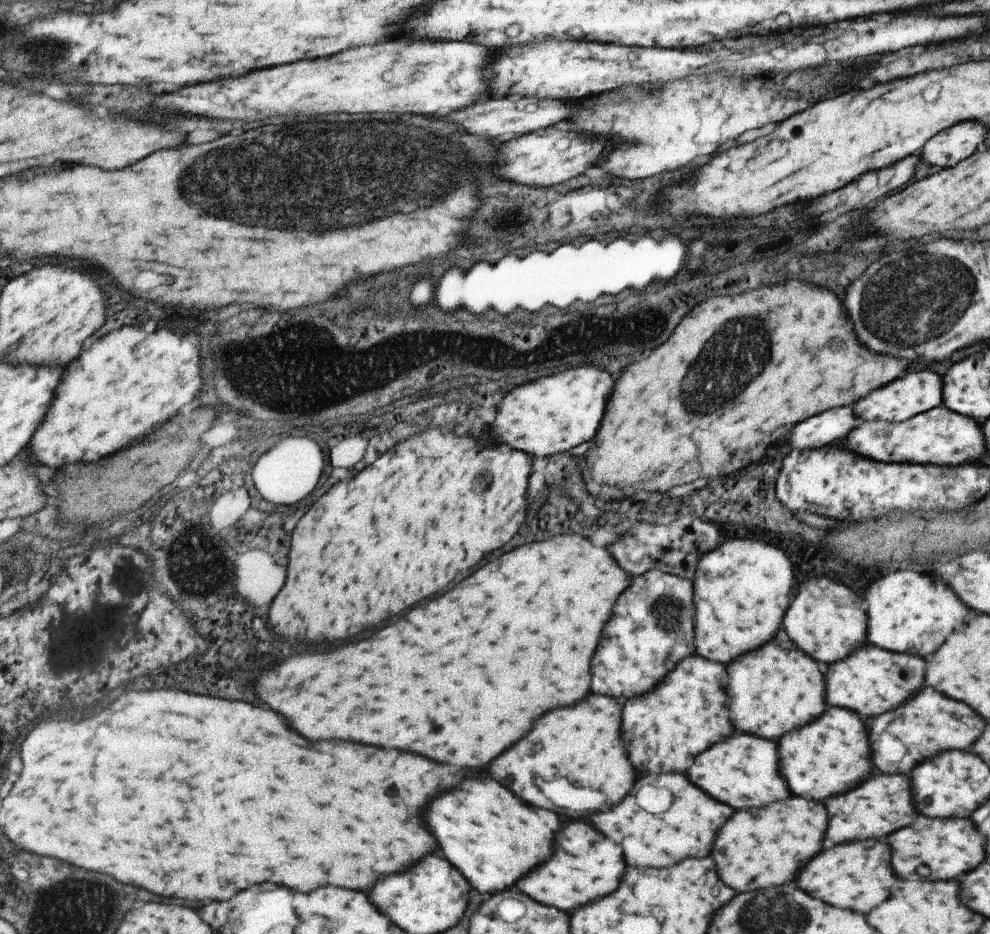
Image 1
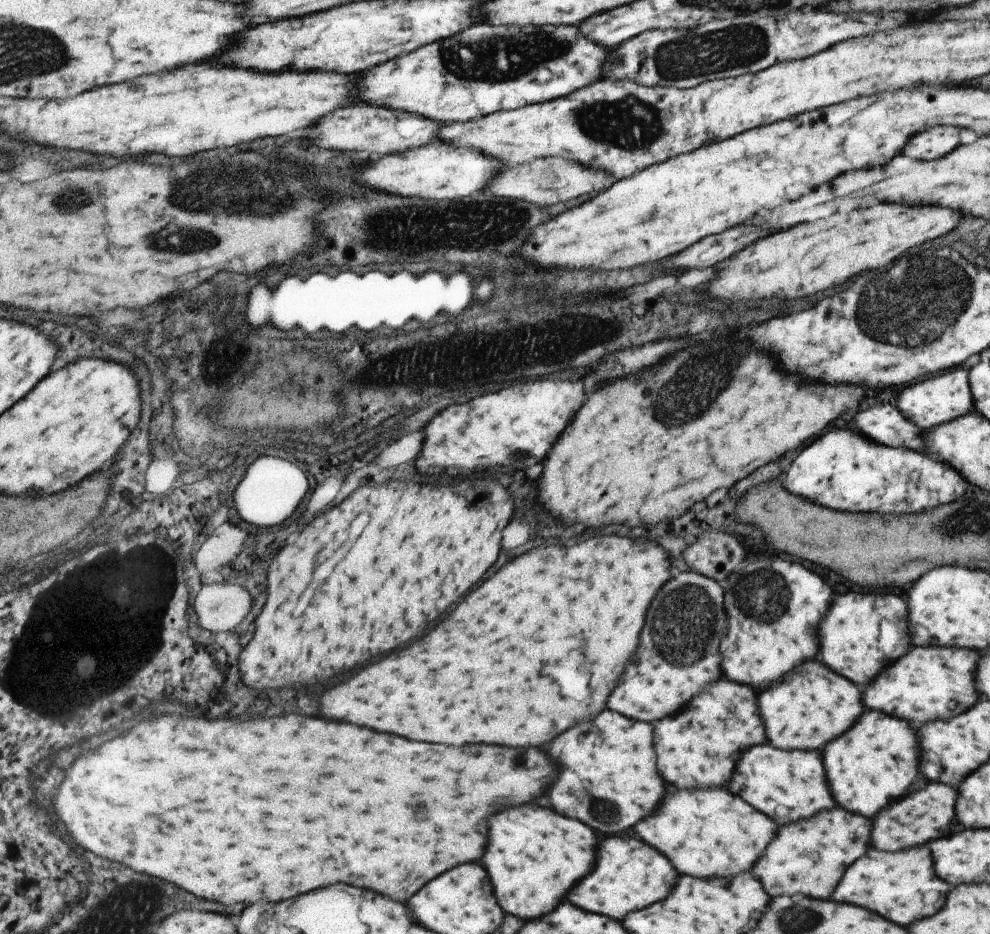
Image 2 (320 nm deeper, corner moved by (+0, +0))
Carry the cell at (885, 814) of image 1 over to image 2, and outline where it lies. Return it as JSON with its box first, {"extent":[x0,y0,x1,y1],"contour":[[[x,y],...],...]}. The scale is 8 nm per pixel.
{"extent":[871,781,959,852],"contour":[[[929,781],[927,784],[923,784],[917,792],[909,793],[901,800],[893,801],[891,806],[882,808],[873,820],[871,846],[877,850],[895,852],[895,850],[931,842],[943,834],[947,835],[949,832],[953,832],[951,826],[959,825],[954,813],[956,790],[956,787]]]}

